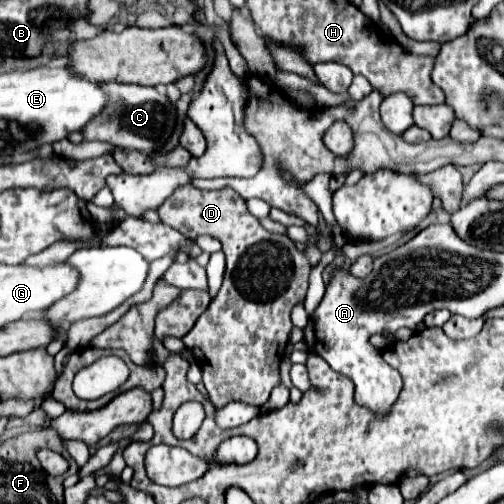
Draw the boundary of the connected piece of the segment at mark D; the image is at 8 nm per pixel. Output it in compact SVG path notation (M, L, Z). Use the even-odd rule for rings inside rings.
M193 184L177 188L173 196L169 196L159 208L157 214L163 224L179 230L185 238L195 240L195 236L207 234L217 238L223 244L223 252L227 256L227 270L223 286L217 296L211 300L207 310L199 316L189 334L183 336L185 346L195 354L197 364L203 370L203 384L209 392L209 400L215 408L223 408L233 400L241 400L253 406L263 406L269 400L271 390L279 384L279 362L285 356L285 348L291 334L291 310L301 304L307 294L311 262L309 258L289 240L285 234L267 232L255 216L249 214L245 200L231 192L231 188L223 190L199 190Z

